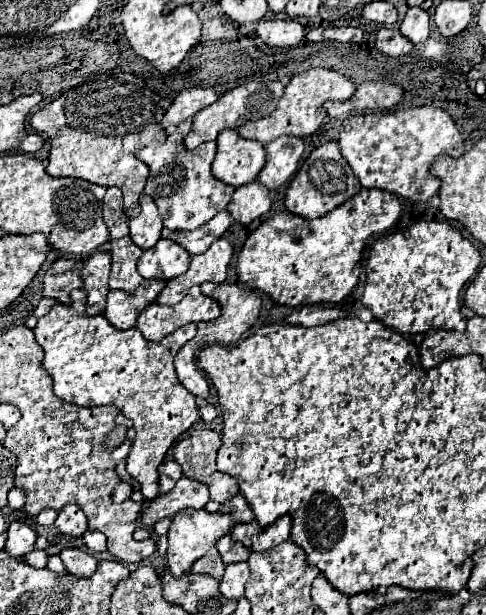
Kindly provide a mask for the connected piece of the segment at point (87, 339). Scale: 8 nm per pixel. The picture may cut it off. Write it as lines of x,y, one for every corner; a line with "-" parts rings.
84,290
72,292
70,304
56,304
46,316
38,320
34,328
36,342
44,350
44,368
50,372
54,380
54,394
64,402
78,406
106,406
114,404
126,418
134,422
136,438
128,456
128,474
140,482
140,492
144,500
154,500
158,496
158,466
164,462
168,448
176,442
176,438
186,432
194,422
200,420
198,406
194,394
190,394
174,372
174,356
178,350
196,336
196,324
188,324
158,344
144,340
138,328
116,330
104,316
88,316
86,314
86,294

